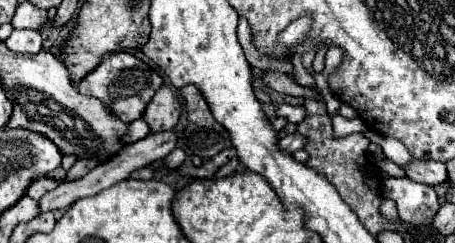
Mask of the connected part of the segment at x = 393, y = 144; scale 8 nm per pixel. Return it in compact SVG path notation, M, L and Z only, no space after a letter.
M368 130L368 132L366 132L366 136L368 136L372 142L380 144L380 146L382 146L382 150L384 150L384 156L386 156L388 160L392 160L394 164L398 164L398 166L402 166L402 168L410 164L412 156L410 156L410 152L406 150L406 146L404 146L400 140L392 138L392 136L376 134L376 132L372 132L372 130Z

